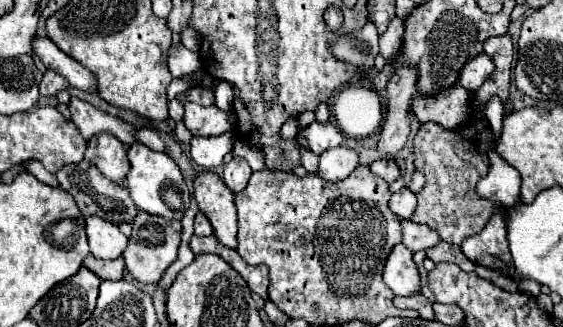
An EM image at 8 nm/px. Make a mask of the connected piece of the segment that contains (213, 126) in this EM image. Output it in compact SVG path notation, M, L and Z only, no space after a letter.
M186 103L184 125L196 137L212 137L234 129L234 113L220 111L218 107L202 107L196 103Z

